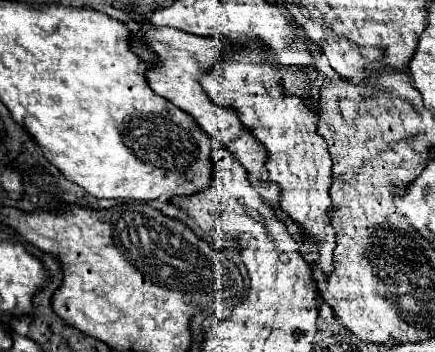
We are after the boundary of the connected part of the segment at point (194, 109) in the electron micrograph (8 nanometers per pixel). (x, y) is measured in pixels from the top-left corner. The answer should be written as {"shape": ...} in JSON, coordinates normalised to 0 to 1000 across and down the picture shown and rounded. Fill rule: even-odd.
{"shape":[[[329,65],[324,88],[310,94],[310,105],[320,116],[329,116],[333,128],[343,128],[343,139],[370,173],[366,190],[356,190],[338,207],[338,230],[343,230],[347,253],[361,270],[379,276],[384,287],[402,293],[402,304],[434,321],[467,372],[476,372],[490,395],[508,401],[563,469],[563,480],[572,486],[572,509],[577,509],[582,531],[591,537],[591,548],[614,577],[623,577],[623,588],[632,582],[632,594],[637,594],[641,588],[641,577],[637,577],[641,571],[641,526],[623,526],[614,509],[605,412],[595,412],[595,401],[586,401],[586,389],[568,366],[559,366],[559,349],[549,344],[549,332],[536,310],[499,304],[490,287],[476,281],[476,264],[457,241],[457,213],[476,207],[494,185],[494,168],[508,156],[513,128],[499,122],[499,111],[448,105],[448,99],[434,99],[411,82],[393,82],[393,77],[347,77],[343,65]]]}

